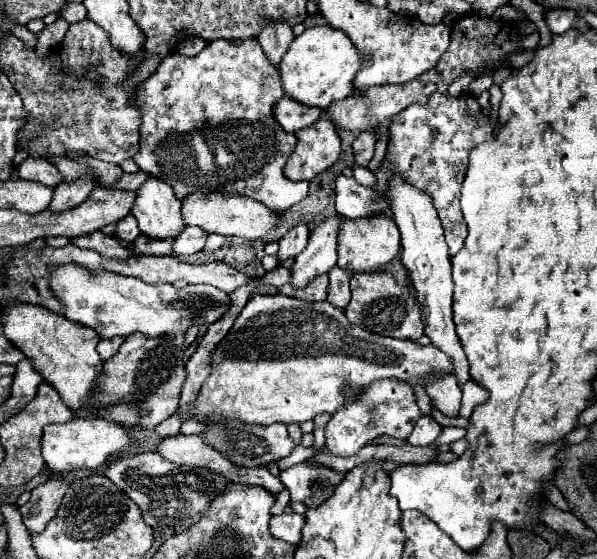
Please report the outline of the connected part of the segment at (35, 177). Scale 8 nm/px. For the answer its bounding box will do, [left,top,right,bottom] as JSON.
[17,157,63,187]

